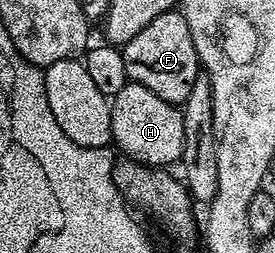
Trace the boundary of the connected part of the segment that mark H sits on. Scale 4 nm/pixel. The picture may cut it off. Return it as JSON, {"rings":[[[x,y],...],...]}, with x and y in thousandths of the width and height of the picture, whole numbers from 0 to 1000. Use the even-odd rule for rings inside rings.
{"rings":[[[469,320],[429,360],[429,375],[404,387],[407,419],[407,553],[418,585],[440,589],[455,625],[509,640],[520,652],[564,660],[625,660],[625,648],[651,640],[669,617],[669,455],[644,419],[604,407],[604,391],[575,391],[545,344],[516,344],[498,320]]]}

